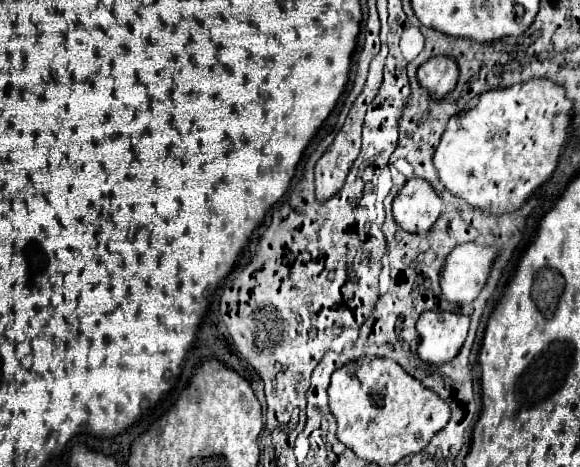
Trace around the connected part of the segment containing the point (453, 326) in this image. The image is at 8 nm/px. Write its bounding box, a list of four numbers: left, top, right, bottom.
[417,310,469,366]

